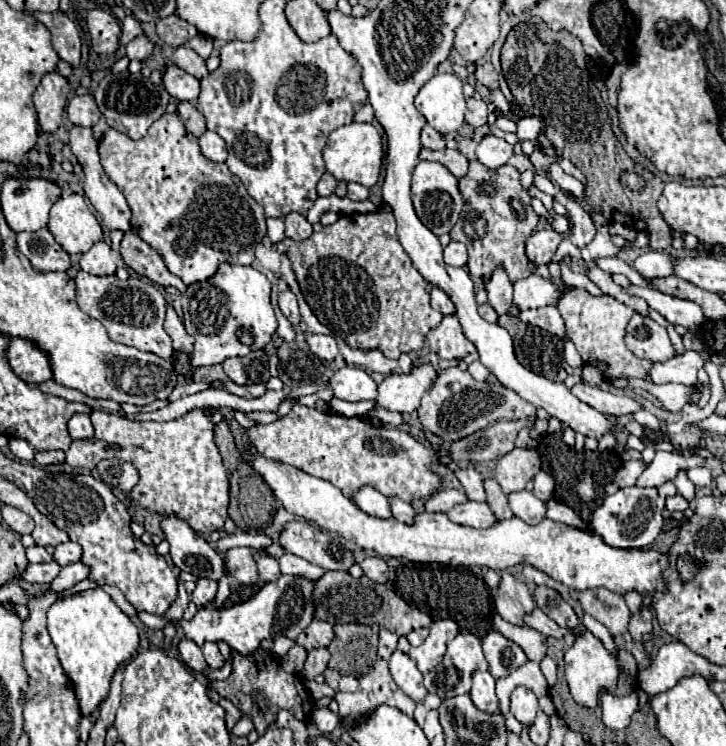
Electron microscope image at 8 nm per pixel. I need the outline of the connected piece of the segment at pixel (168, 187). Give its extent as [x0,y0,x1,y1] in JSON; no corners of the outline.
[100,114,266,284]

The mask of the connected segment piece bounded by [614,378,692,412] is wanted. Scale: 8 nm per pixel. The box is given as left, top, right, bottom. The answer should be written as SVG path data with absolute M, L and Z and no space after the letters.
M618 378L616 388L626 388L626 386L636 386L636 388L642 388L650 394L654 394L662 406L670 412L680 412L682 406L688 402L688 396L692 394L692 388L686 388L684 384L662 384L662 386L656 386L656 384L648 384L648 382L642 382L642 380L624 380L624 378Z

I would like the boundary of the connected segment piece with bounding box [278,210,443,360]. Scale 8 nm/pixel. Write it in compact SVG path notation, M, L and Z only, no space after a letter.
M378 210L372 214L344 214L334 224L324 226L322 232L314 232L306 240L296 242L284 238L278 244L278 250L290 258L300 290L314 316L350 348L380 350L386 358L398 360L404 352L420 350L428 330L438 327L442 321L443 315L430 306L430 294L426 292L428 282L416 272L416 268L412 268L408 254L396 240L396 220L392 212Z

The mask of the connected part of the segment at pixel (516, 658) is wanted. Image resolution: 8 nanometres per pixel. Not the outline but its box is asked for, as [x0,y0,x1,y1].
[482,630,528,678]

